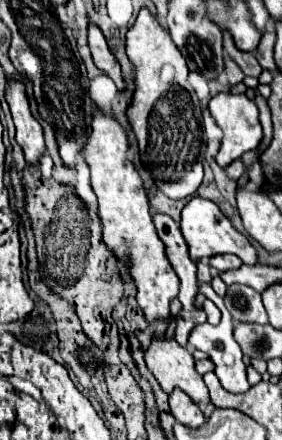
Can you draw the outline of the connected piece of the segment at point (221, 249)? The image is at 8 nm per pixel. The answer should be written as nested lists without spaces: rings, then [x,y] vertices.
[[[194,197],[182,211],[180,227],[182,227],[184,239],[190,247],[190,259],[192,261],[200,261],[202,257],[214,257],[214,255],[222,255],[222,253],[234,253],[246,265],[256,263],[256,249],[252,247],[248,237],[244,237],[240,231],[236,231],[234,225],[230,223],[230,219],[226,215],[222,215],[218,205],[208,201],[208,199]]]

